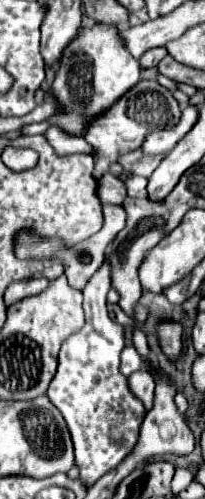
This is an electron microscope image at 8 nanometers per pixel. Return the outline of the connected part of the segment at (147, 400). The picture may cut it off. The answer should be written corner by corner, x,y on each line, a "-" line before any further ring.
134,372
130,378
128,378
128,386
132,390
132,394
136,394
136,398
140,398
140,402
144,402
144,408
146,412
152,408
152,402
154,402
154,378
152,374
148,372

